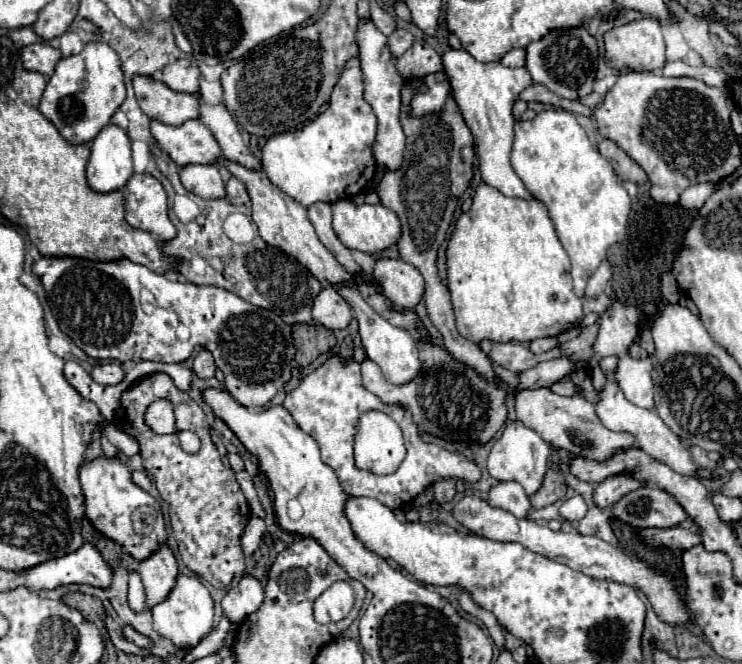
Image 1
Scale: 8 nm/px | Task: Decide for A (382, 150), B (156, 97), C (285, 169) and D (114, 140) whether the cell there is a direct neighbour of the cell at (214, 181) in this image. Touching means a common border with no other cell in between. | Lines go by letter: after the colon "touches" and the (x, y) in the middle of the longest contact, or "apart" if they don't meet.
A: apart
B: apart
C: apart
D: apart

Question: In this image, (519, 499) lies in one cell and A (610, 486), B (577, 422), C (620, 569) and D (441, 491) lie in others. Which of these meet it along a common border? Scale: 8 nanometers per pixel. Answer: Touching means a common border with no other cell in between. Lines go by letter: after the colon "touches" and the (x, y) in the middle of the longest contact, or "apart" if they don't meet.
A: apart
B: apart
C: touches (505, 510)
D: apart

